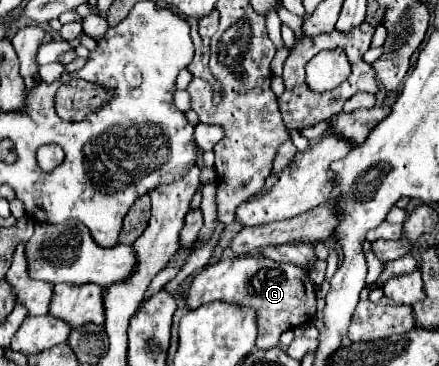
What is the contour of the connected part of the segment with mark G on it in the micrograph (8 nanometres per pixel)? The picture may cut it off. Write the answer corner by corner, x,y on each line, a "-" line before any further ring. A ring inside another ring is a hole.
263,254
241,256
233,260
219,260
211,266
205,266
199,274
195,274
189,294
185,298
187,308
199,308
207,302
229,302
241,304
257,310
257,348
269,350
279,344
279,334
285,330
293,330
295,326
307,324
315,316
315,284
309,280
305,268
273,262

